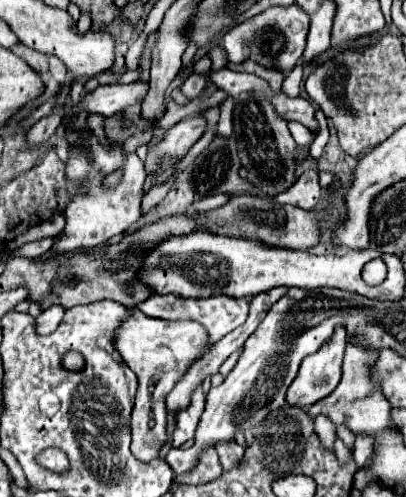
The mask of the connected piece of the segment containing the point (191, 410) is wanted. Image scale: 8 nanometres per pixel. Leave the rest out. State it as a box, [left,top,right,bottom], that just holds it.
[172,387,204,448]

